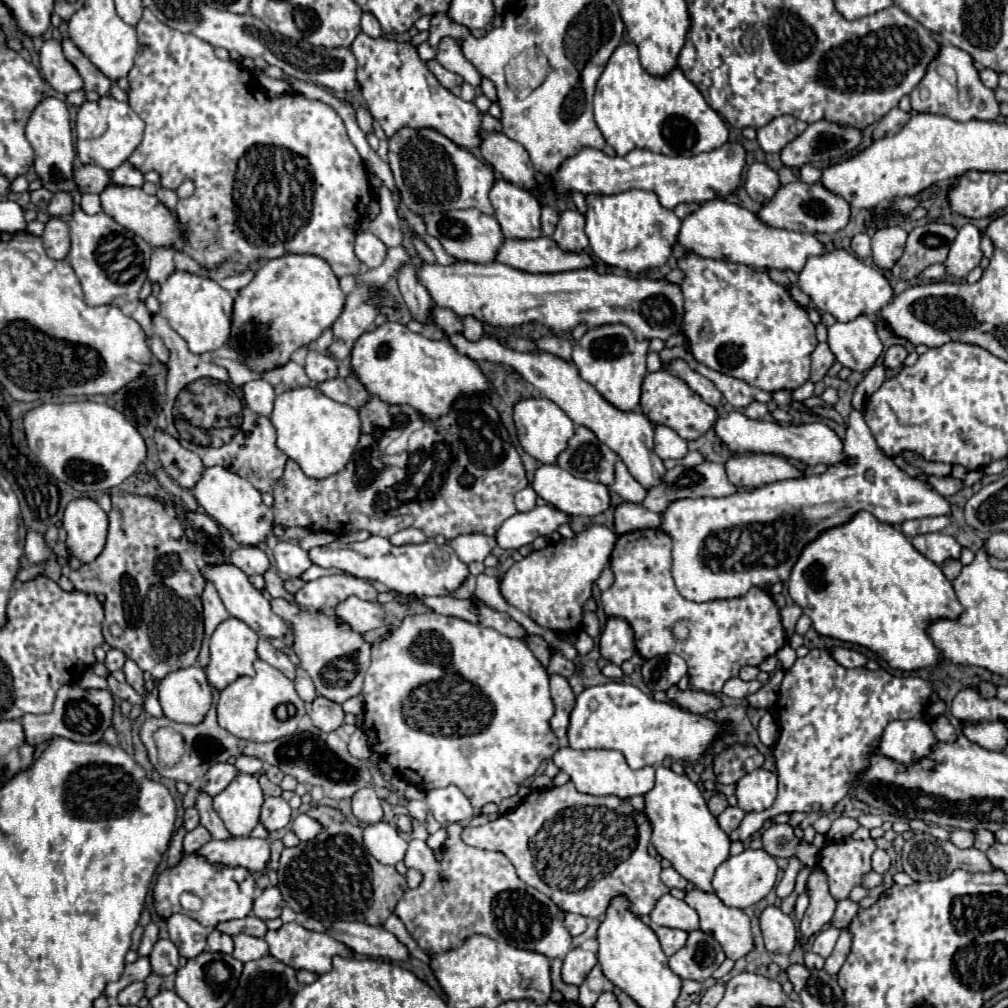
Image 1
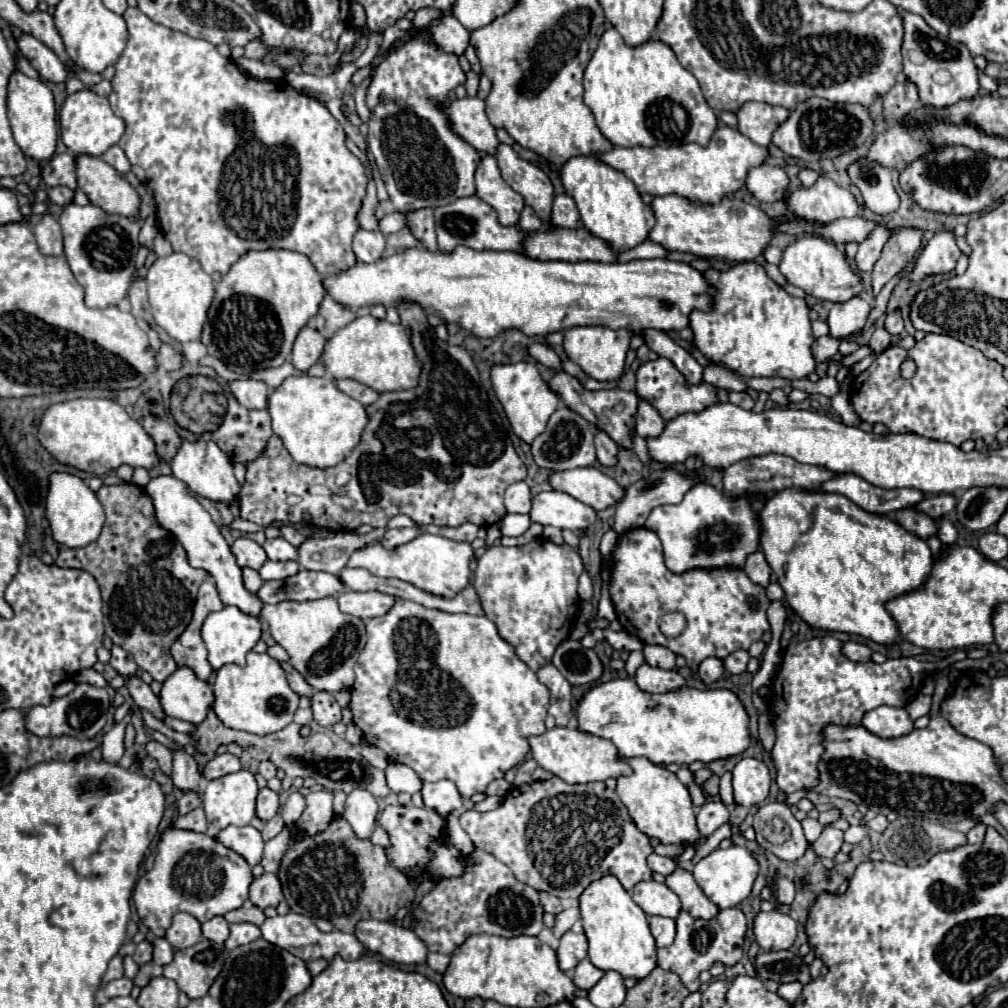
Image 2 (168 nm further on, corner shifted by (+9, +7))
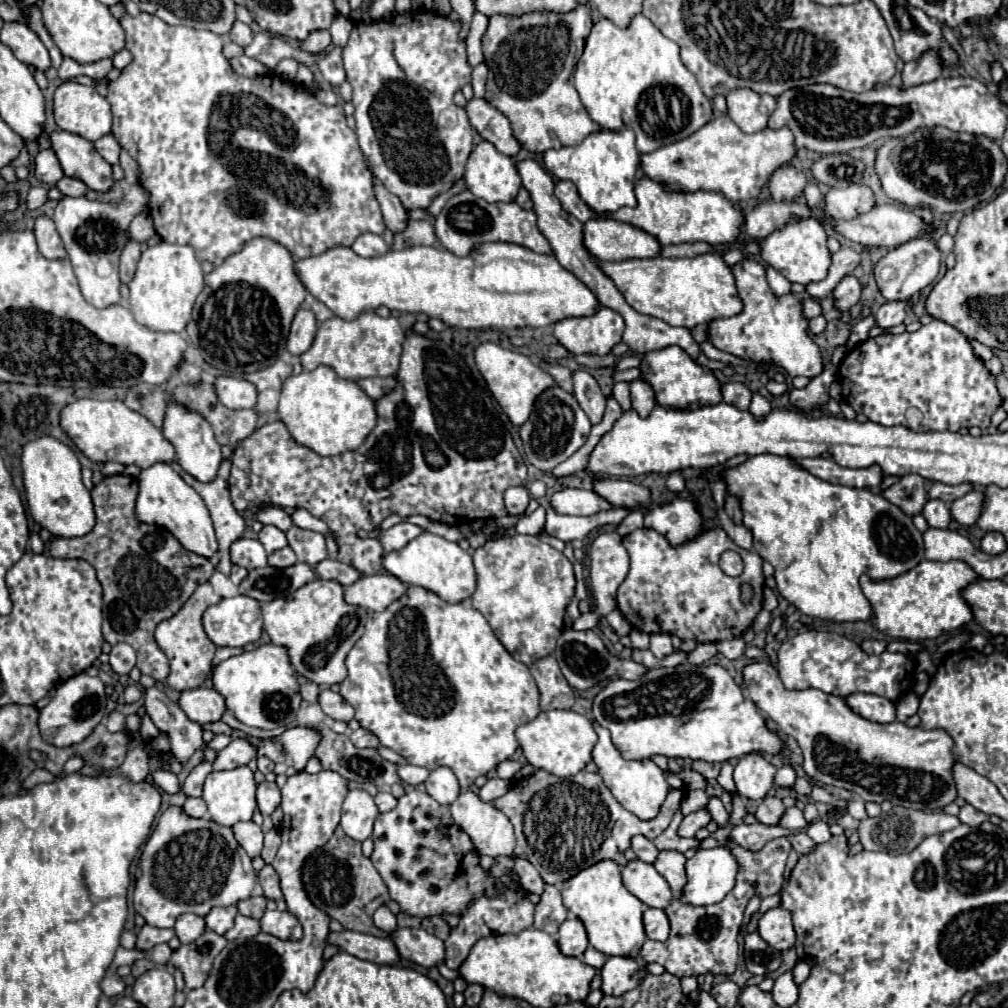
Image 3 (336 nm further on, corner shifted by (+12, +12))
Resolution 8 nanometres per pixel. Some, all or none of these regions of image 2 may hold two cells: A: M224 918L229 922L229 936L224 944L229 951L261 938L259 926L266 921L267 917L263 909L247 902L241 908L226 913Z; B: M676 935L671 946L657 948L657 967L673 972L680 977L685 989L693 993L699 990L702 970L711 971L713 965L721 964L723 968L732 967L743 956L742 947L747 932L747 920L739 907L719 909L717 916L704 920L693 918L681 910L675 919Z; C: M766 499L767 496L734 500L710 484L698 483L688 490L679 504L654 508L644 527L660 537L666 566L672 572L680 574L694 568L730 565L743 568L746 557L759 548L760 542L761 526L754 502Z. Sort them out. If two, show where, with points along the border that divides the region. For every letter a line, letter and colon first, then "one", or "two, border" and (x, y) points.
A: two, border (229, 924), (239, 921), (250, 921), (258, 927)
B: one
C: one

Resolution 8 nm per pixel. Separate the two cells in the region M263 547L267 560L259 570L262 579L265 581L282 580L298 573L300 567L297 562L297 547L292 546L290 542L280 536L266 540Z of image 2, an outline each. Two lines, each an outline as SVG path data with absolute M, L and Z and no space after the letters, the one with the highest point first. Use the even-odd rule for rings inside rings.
M278 536L278 538L272 538L266 540L263 544L264 550L267 555L267 559L273 561L298 561L297 547L292 546L290 542L287 542L284 538Z
M267 559L259 573L265 581L282 580L298 573L299 569L300 567L296 560L273 561Z

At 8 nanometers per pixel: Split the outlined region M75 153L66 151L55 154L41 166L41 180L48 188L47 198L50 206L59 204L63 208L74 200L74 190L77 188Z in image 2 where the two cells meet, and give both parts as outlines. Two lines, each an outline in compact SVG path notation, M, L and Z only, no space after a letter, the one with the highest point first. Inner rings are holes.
M66 151L63 154L55 154L41 166L41 180L45 186L67 186L71 190L77 188L76 166L74 163L75 153Z
M55 186L55 188L49 188L47 193L48 202L50 206L54 207L54 204L59 204L58 208L63 208L74 200L74 191L67 186Z

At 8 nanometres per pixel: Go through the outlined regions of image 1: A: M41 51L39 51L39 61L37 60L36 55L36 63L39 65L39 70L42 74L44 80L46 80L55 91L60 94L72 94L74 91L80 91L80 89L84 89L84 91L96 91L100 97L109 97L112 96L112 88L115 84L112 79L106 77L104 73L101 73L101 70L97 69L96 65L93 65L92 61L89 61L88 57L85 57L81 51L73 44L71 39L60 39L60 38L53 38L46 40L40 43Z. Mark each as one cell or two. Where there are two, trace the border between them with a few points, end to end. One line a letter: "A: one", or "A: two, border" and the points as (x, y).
A: two, border (61, 39), (62, 53), (78, 72), (84, 88)

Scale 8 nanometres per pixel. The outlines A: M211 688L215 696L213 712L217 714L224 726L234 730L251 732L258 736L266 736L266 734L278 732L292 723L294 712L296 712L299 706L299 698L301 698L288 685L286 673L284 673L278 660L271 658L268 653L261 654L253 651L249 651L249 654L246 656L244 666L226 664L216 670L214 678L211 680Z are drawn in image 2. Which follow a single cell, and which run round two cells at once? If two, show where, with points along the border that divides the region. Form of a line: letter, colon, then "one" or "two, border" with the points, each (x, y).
A: one

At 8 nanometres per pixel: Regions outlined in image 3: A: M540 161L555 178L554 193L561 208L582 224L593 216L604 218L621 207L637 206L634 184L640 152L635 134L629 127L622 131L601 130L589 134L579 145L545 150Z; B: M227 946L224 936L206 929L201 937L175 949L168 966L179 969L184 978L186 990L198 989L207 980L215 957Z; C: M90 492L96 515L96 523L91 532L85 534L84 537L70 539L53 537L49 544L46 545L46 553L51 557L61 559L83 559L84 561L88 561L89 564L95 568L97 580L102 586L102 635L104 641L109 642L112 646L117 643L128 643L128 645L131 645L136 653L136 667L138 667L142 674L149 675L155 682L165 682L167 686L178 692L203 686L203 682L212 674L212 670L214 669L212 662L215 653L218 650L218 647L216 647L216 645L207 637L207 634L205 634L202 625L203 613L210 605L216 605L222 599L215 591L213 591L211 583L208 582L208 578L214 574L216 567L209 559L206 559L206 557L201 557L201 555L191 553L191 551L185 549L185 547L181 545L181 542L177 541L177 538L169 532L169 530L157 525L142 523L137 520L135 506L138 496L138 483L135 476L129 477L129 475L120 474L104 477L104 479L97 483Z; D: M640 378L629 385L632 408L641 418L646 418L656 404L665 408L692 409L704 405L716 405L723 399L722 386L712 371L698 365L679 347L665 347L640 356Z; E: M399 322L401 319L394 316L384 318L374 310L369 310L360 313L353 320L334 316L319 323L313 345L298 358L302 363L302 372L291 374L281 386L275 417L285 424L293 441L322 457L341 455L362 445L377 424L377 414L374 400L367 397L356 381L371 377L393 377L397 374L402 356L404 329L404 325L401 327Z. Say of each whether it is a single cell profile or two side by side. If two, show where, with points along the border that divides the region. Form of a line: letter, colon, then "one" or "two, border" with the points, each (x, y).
A: two, border (555, 181), (558, 179), (570, 180), (576, 188), (580, 199), (594, 215)
B: one
C: two, border (207, 582), (203, 581), (176, 612), (155, 628), (155, 642), (169, 663), (165, 682)
D: two, border (639, 378), (650, 387), (654, 393), (656, 403)
E: two, border (303, 370), (311, 370), (321, 364), (325, 364), (343, 378), (355, 382)

